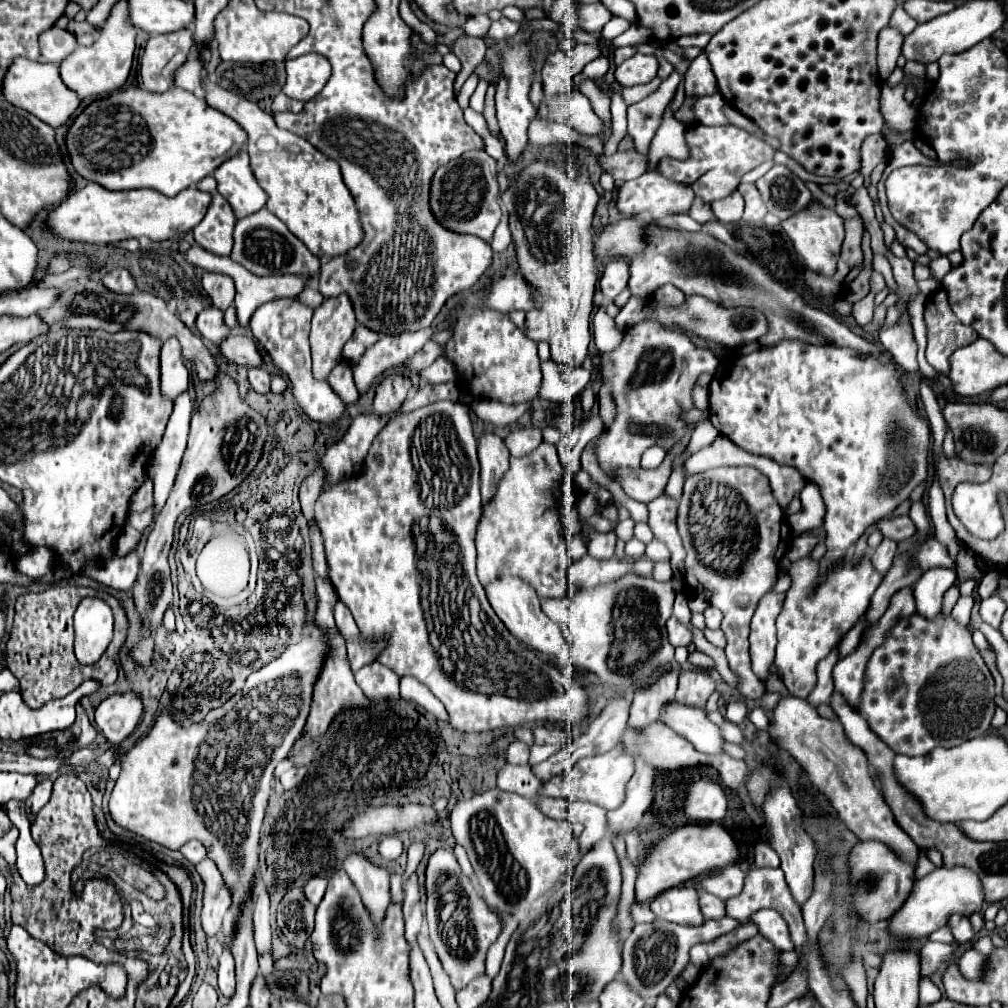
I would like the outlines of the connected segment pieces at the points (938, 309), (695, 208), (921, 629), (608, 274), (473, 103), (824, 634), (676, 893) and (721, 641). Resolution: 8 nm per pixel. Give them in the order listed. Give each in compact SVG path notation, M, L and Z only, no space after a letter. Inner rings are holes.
M938 289L932 297L928 297L924 321L928 327L926 359L938 373L948 375L950 355L956 349L974 343L978 339L978 333L958 321L944 289Z
M698 197L694 199L694 205L690 207L690 217L694 221L698 221L700 225L704 225L708 221L716 221L716 217L712 213L712 207L708 203L704 203L704 201L698 201Z
M920 613L902 617L886 633L886 641L874 649L866 663L866 681L858 705L858 713L866 719L868 727L900 755L926 755L934 747L956 747L968 739L982 737L990 729L994 709L994 677L972 643L970 629L944 613L938 613L934 619Z
M614 259L612 263L606 265L604 275L600 279L600 289L606 297L614 299L622 289L628 285L628 261L626 259Z
M480 79L476 91L474 91L472 99L470 99L470 107L472 107L474 111L478 111L478 113L484 113L484 97L486 97L486 89L488 89L486 79Z
M812 553L790 563L786 573L790 575L792 585L786 593L782 613L776 619L778 645L774 665L788 693L806 699L810 689L816 685L816 663L824 659L830 649L834 649L840 639L860 621L870 605L874 589L878 589L882 583L882 575L876 578L862 577L859 569L854 569L848 561L830 565L822 575L820 563L812 559Z
M692 885L666 889L652 901L650 909L658 919L666 919L678 925L702 925L704 921L698 905L698 891Z
M704 629L704 637L706 637L712 645L716 645L716 647L720 647L720 649L726 647L726 639L724 639L724 633L722 633L720 629L716 629L716 631Z

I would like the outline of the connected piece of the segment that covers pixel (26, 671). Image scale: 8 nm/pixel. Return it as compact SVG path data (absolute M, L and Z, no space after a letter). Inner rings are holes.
M54 585L42 593L24 593L16 599L16 615L12 621L12 631L6 639L6 661L12 675L20 681L20 695L24 703L32 709L38 709L46 705L52 699L64 697L70 691L74 691L84 679L96 677L102 683L110 685L118 677L118 663L116 657L120 649L126 643L128 637L128 619L122 603L102 591L102 589L90 589L90 587L76 587L76 585ZM96 595L102 597L110 607L114 615L114 633L110 647L106 653L92 665L82 665L74 657L72 641L74 641L74 629L72 629L72 615L76 611L76 605L82 597Z

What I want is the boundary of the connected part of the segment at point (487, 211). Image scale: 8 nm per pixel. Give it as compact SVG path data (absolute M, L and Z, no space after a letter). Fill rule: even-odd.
M472 149L466 157L458 157L442 165L430 183L430 209L434 219L442 223L442 227L454 233L470 233L486 243L492 241L494 229L502 219L502 211L498 205L500 189L498 189L498 163L482 149Z

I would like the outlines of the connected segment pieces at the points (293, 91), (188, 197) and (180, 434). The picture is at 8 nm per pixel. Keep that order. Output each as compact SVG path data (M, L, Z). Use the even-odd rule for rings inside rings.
M316 53L286 61L286 85L282 93L290 99L308 101L322 91L330 77L330 63Z
M88 183L84 189L70 193L58 207L48 211L46 229L72 243L106 245L132 237L164 241L198 225L210 205L210 199L210 193L202 193L196 187L184 189L174 197L162 197L162 193L154 193L154 189L106 191L96 183Z
M180 393L174 401L174 413L168 421L166 433L158 449L152 453L148 463L148 477L154 483L154 507L156 515L164 507L168 493L174 485L186 441L190 429L190 415L192 415L192 401L188 393Z

